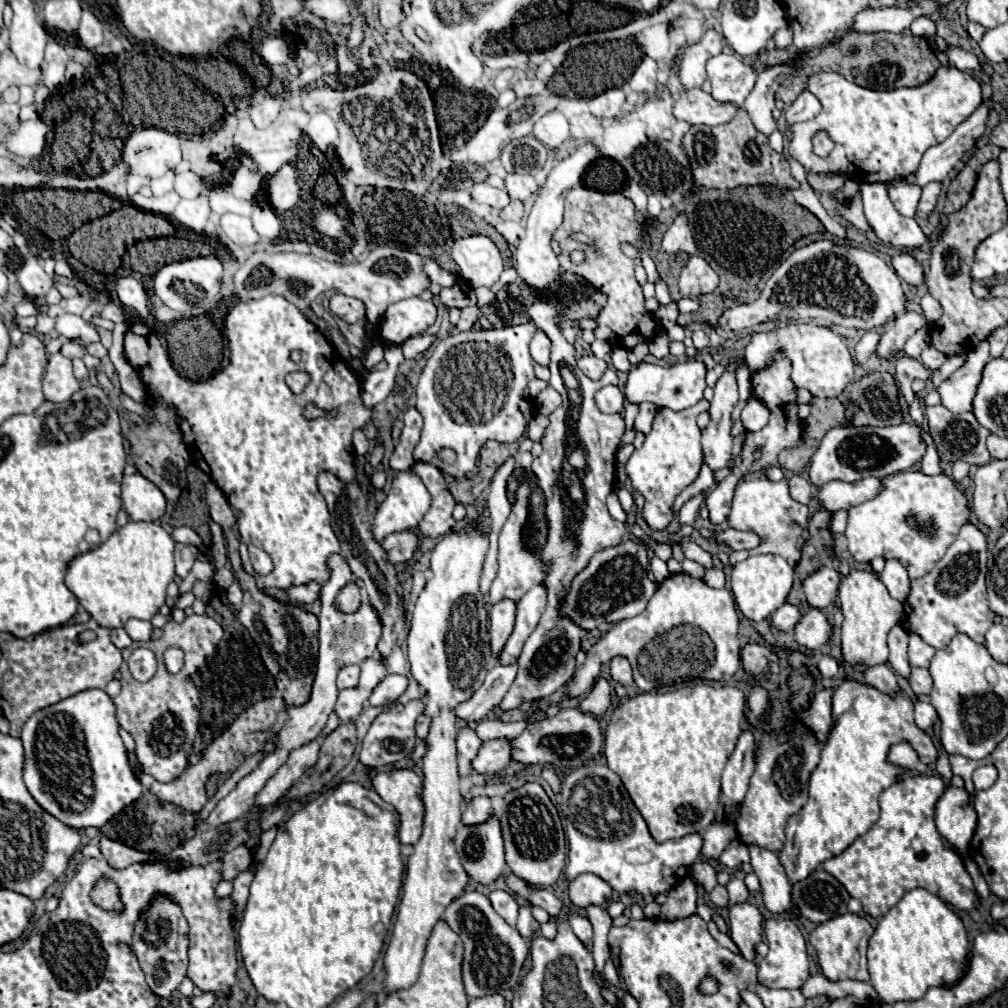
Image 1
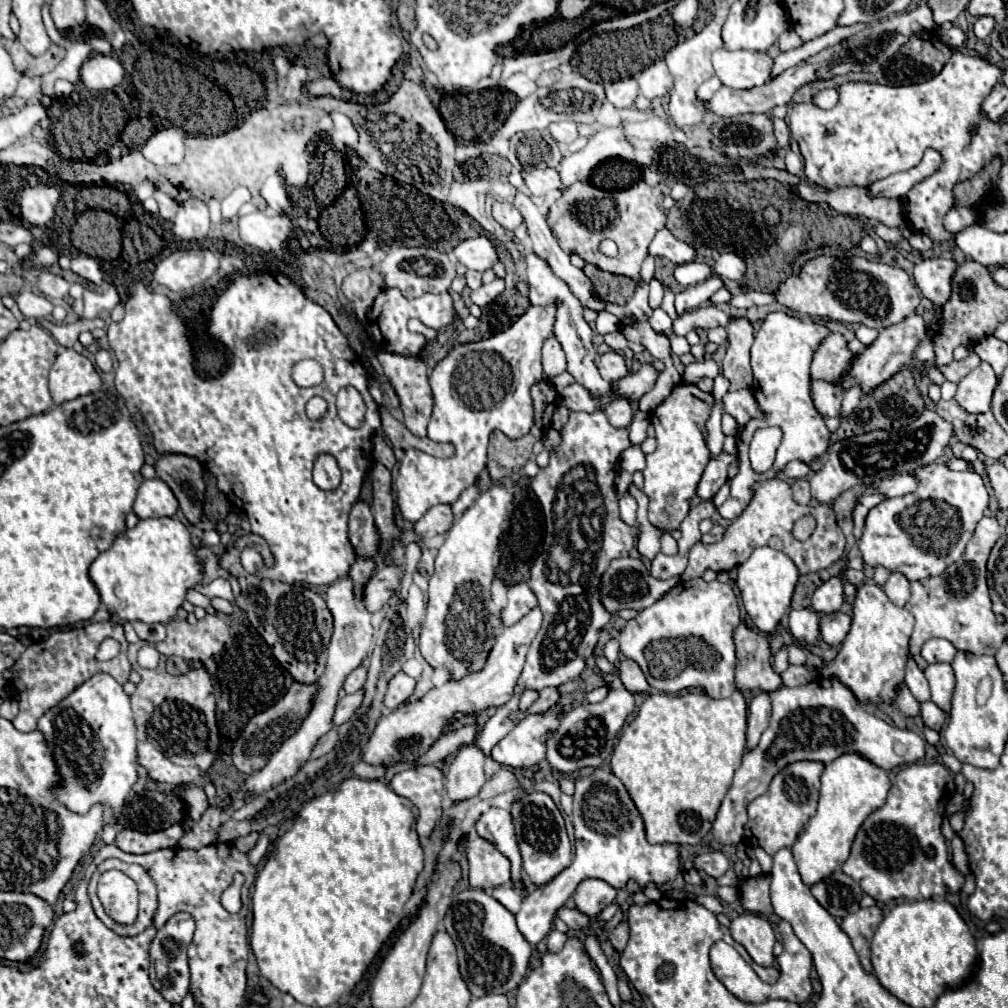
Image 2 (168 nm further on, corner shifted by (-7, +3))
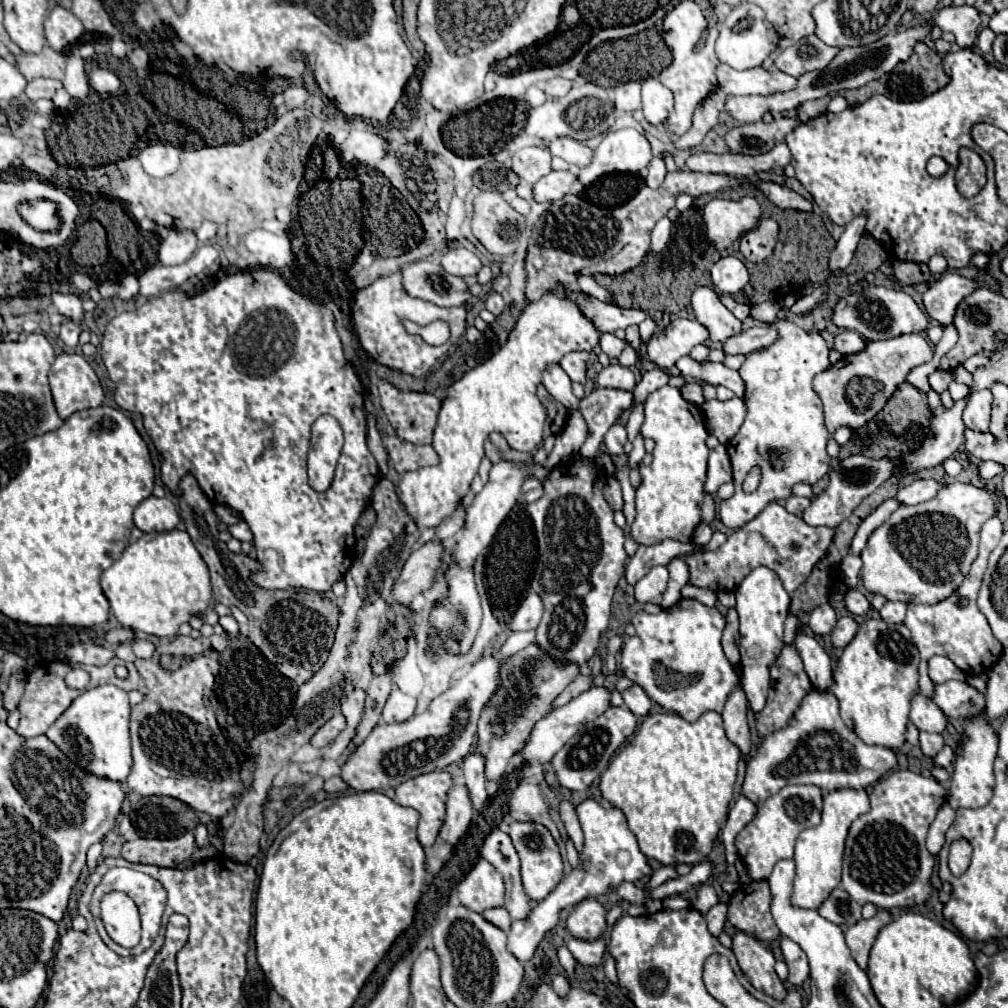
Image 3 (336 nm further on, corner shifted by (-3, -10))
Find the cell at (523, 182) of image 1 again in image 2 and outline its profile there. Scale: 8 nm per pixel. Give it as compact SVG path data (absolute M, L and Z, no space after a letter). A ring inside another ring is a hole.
M533 169L531 173L525 173L525 183L533 195L547 195L551 191L561 189L561 177L555 169Z

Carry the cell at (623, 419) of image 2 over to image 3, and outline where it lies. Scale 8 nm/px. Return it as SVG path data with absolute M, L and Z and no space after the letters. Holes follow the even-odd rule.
M621 424L611 426L609 432L605 434L605 440L603 440L603 442L605 442L605 446L607 446L607 450L609 450L611 454L615 454L615 456L623 454L623 444L627 442L625 426L621 426Z

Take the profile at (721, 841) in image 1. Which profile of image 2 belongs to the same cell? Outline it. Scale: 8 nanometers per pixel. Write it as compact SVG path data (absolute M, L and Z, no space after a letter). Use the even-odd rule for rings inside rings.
M813 679L803 687L781 687L769 693L773 715L769 727L763 731L759 745L743 755L741 767L735 771L731 789L727 791L717 819L713 823L713 835L723 845L735 845L743 839L743 825L747 823L747 805L763 795L771 783L771 777L795 761L819 761L831 763L843 753L859 753L867 757L875 767L891 771L897 765L897 753L901 751L901 741L913 749L925 751L925 739L913 731L903 731L883 719L867 713L853 693L837 679Z

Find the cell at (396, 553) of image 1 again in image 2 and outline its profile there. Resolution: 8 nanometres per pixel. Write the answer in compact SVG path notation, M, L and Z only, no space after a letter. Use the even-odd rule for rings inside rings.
M435 505L415 523L415 531L419 533L421 539L445 535L447 529L451 529L453 519L455 515L449 505Z

